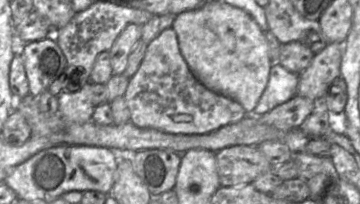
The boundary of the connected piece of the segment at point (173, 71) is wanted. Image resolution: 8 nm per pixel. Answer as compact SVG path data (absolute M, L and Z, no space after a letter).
M172 27L148 44L145 56L130 78L123 97L134 125L171 134L207 134L235 124L249 115L240 103L207 89L194 77L180 52Z

